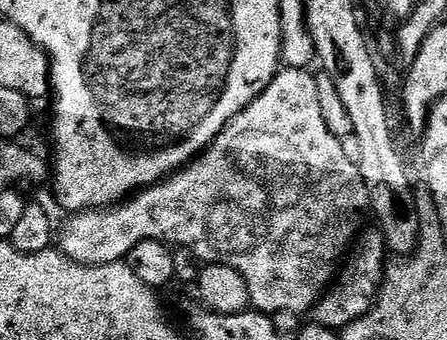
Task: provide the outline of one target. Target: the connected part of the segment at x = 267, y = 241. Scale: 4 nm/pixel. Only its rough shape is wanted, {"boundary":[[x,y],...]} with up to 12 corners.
{"boundary":[[310,71],[228,148],[72,215],[89,267],[192,248],[264,313],[334,270],[371,195]]}

